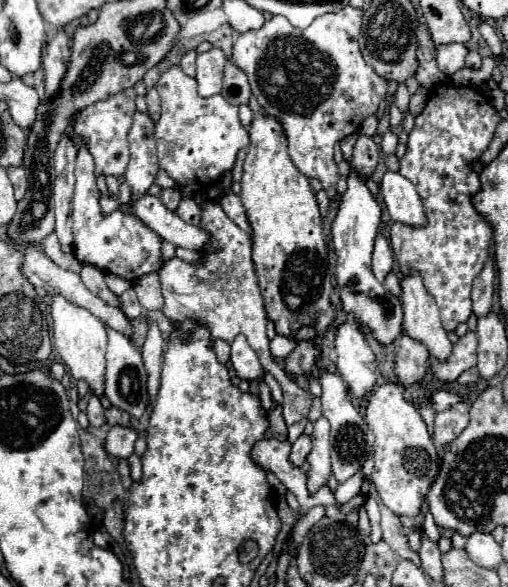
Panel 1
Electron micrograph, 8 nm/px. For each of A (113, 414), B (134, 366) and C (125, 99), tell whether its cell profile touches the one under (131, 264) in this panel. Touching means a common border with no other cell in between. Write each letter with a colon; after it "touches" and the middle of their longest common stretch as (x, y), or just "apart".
A: apart
B: apart
C: touches (92, 157)

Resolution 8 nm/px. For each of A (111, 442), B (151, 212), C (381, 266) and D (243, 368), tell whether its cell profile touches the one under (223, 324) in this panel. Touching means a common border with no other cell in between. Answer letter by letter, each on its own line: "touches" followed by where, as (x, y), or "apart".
A: apart
B: touches (208, 233)
C: apart
D: touches (252, 349)

